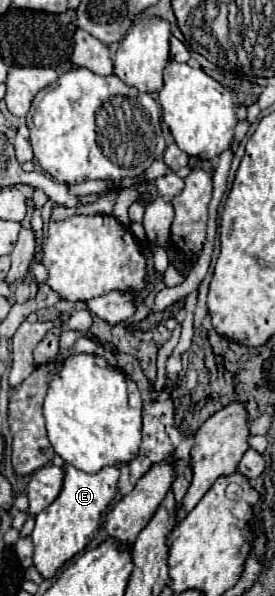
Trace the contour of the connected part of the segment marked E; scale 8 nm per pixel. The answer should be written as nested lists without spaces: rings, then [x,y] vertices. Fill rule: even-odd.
[[[66,464],[64,472],[66,476],[62,492],[46,510],[36,516],[36,526],[32,532],[34,568],[42,574],[42,578],[52,578],[60,566],[64,566],[70,558],[84,550],[86,544],[98,534],[102,514],[106,512],[110,500],[116,496],[116,484],[120,478],[118,468],[86,474]]]

